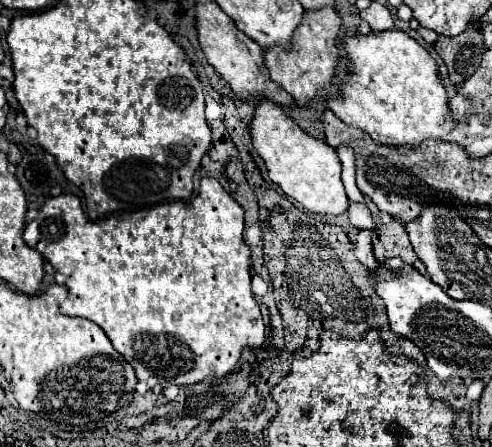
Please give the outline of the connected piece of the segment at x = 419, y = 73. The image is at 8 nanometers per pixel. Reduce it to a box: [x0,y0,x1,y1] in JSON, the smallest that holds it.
[327,31,461,145]

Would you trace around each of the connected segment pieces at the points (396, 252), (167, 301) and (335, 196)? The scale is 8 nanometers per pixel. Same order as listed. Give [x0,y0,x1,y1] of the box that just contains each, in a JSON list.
[[373,221,417,265],[23,177,265,387],[251,101,349,217]]

